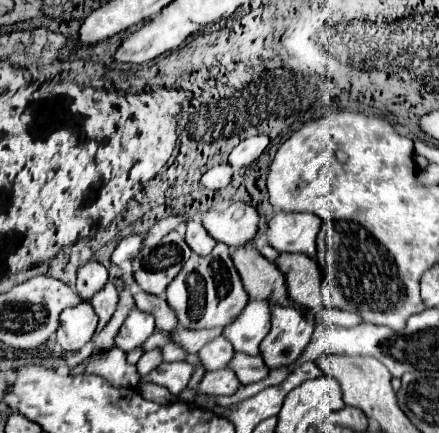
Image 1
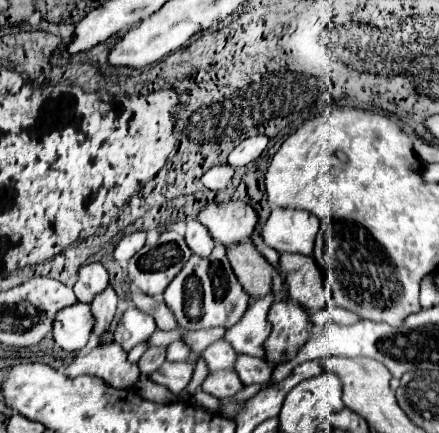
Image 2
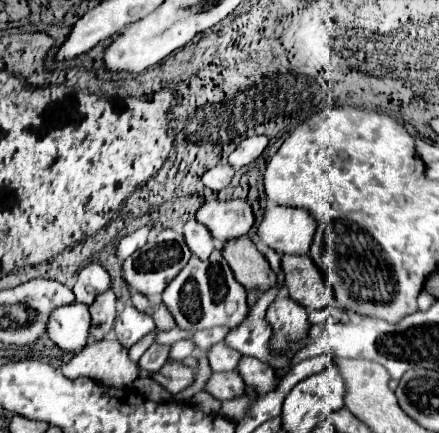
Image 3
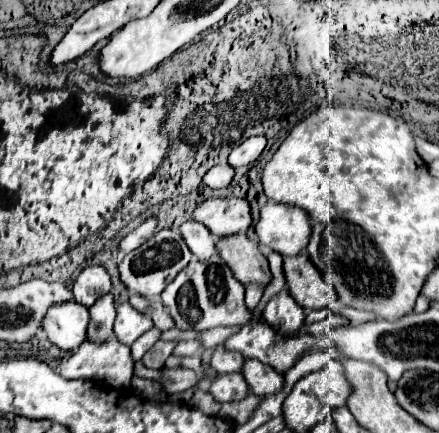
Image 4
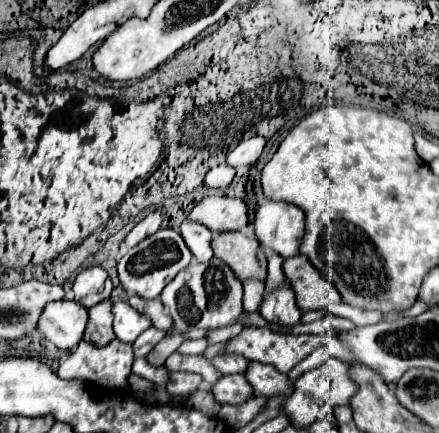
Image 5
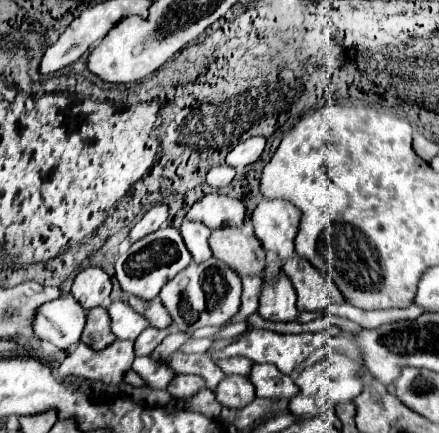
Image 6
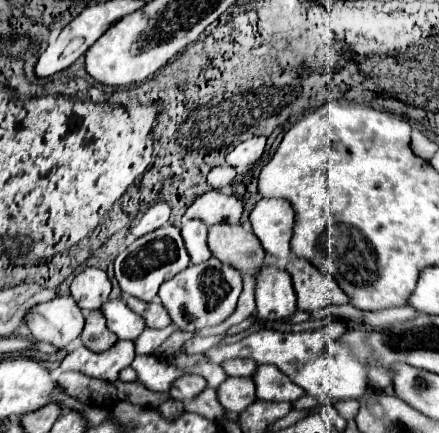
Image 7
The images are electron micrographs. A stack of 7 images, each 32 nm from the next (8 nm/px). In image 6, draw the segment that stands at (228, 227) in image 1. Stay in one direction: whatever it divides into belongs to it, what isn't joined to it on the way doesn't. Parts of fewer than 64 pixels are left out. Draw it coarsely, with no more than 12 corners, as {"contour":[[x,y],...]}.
{"contour":[[206,194],[186,214],[208,228],[242,226],[244,204]]}

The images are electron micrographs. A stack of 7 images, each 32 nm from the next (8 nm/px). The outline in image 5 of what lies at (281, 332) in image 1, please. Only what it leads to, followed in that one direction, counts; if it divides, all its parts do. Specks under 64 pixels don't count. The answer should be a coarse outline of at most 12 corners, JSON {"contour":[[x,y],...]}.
{"contour":[[288,282],[264,294],[264,320],[298,324],[300,308]]}

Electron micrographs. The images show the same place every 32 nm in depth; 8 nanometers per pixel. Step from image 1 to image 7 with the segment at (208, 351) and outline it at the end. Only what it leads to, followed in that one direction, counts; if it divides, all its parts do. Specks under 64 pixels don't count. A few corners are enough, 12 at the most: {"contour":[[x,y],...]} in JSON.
{"contour":[[248,358],[222,364],[228,376],[256,374],[258,364]]}

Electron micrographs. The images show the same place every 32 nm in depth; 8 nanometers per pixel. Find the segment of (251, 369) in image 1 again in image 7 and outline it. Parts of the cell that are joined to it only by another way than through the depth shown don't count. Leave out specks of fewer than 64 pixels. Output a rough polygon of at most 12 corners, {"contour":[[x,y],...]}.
{"contour":[[260,366],[256,394],[266,402],[296,402],[304,390],[276,366]]}

